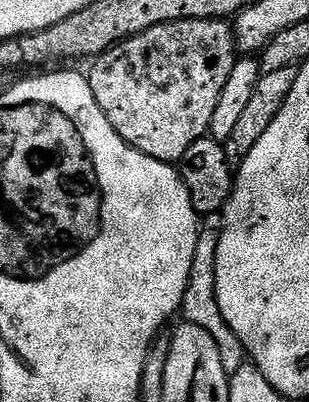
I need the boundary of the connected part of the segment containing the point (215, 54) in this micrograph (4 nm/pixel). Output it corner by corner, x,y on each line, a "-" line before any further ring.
186,19
150,27
150,31
142,31
142,35
118,42
91,62
92,70
87,70
86,76
98,107
102,107
114,131
118,131
131,149
156,161
178,163
182,155
190,151
190,143
209,136
214,107
218,107
218,99
222,99
222,87
226,87
226,79
230,79
237,59
234,29
227,20

